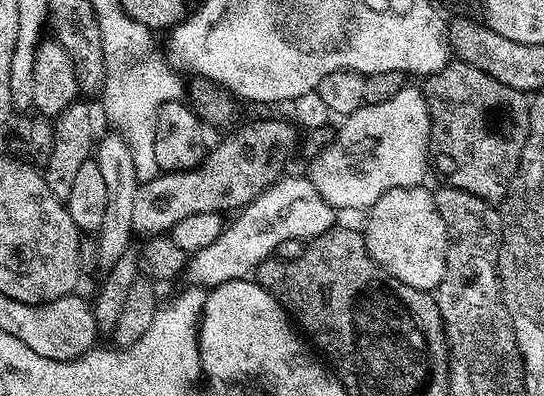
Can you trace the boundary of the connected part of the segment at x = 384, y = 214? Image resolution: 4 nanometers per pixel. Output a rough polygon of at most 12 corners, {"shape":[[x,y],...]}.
{"shape":[[427,187],[367,213],[368,255],[420,292],[446,274],[447,228]]}

